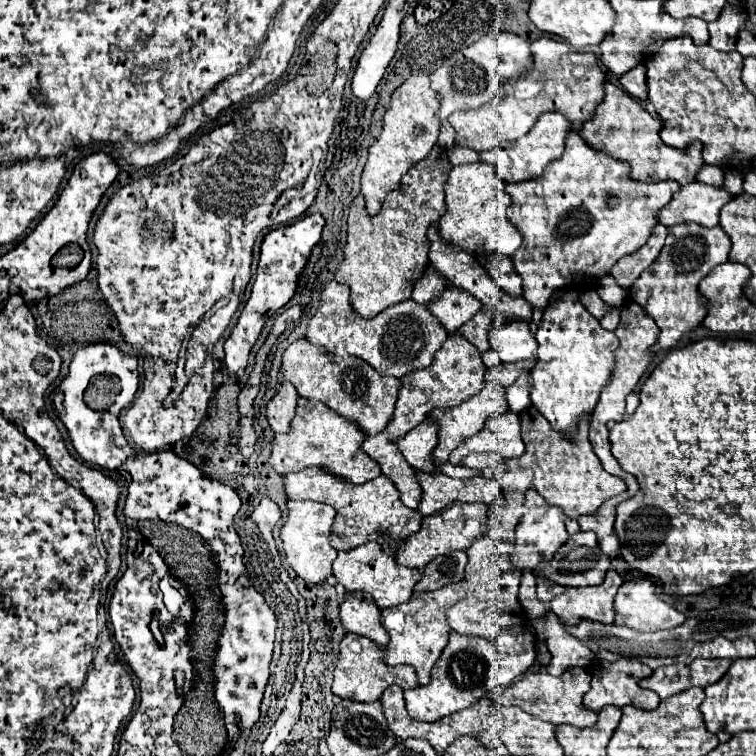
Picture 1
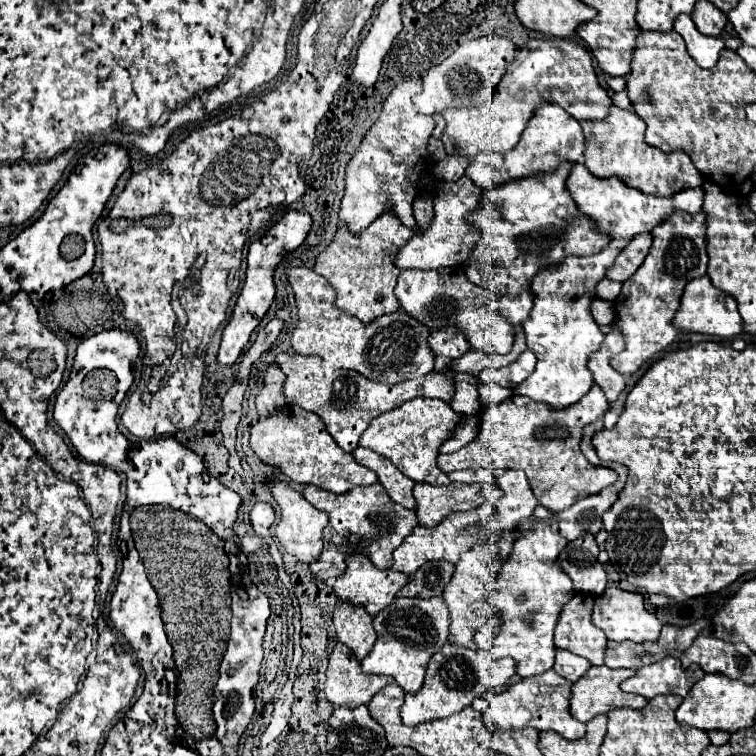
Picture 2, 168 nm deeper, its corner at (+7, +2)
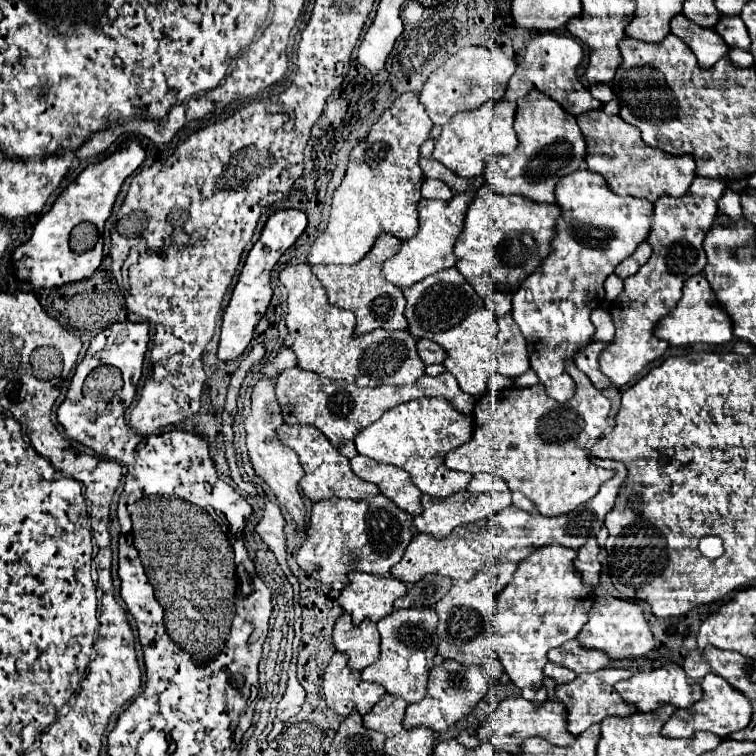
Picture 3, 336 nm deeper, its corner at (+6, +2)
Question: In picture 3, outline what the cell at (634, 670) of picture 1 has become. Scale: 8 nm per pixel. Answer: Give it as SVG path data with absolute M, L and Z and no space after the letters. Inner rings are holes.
M600 669L596 673L582 673L574 681L558 685L552 697L556 697L556 701L564 703L564 707L568 709L568 733L578 735L586 731L590 725L602 723L606 715L616 715L616 717L634 715L636 709L632 705L626 705L624 699L614 689L614 683L629 679L631 676L632 673L626 669Z

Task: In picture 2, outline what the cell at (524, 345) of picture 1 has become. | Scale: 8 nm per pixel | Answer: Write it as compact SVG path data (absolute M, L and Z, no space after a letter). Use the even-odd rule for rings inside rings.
M461 267L403 271L397 279L395 295L403 311L411 313L429 329L445 329L451 325L461 327L473 349L505 355L513 347L515 331L513 325L497 311L499 299L488 290L479 288L479 285L473 285Z

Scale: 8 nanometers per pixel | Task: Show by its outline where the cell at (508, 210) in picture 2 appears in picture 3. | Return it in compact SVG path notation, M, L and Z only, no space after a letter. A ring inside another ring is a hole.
M488 185L476 191L466 209L464 229L454 245L454 255L458 257L456 269L496 317L510 313L512 295L520 283L548 257L558 215L558 205L538 205L518 195L496 195Z

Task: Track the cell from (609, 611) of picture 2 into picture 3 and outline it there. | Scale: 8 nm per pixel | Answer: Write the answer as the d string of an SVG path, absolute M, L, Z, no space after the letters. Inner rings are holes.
M596 597L590 609L590 621L578 633L578 643L584 649L602 651L610 659L640 659L654 649L654 637L648 623L644 621L642 609L636 603L620 601L614 597Z

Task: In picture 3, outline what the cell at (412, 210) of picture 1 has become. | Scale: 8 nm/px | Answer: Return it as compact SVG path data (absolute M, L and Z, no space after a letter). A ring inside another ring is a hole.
M382 235L374 243L372 251L356 265L350 265L350 267L314 265L312 267L312 273L320 279L320 283L324 285L324 289L328 293L328 301L334 307L348 309L356 315L356 327L354 327L356 335L364 335L374 329L388 329L388 331L406 329L406 317L404 317L406 299L398 287L388 285L388 281L384 281L380 275L382 263L386 259L394 257L398 253L398 249L400 249L400 239L396 239L392 235Z

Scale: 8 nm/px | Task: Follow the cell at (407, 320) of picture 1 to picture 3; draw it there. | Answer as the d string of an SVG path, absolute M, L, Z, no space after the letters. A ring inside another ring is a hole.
M308 263L304 265L290 265L280 273L280 283L288 291L288 315L286 315L286 325L288 331L294 337L292 351L298 357L298 367L318 373L320 377L328 379L340 379L340 377L354 377L356 385L360 387L378 387L378 385L412 385L416 383L418 377L424 375L424 363L420 361L416 353L416 341L408 331L386 331L386 329L376 329L368 335L352 335L354 333L354 321L348 323L350 317L354 317L352 311L338 309L328 303L326 289L318 281L316 275L312 275L312 267Z

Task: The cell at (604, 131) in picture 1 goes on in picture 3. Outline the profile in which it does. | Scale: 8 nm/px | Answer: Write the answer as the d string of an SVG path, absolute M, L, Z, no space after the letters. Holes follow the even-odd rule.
M598 109L578 115L576 121L586 141L586 167L594 173L600 173L612 193L620 197L632 195L648 201L656 201L662 195L682 197L696 177L692 157L674 157L670 153L644 145L640 131L622 121L618 115L606 115L602 109Z

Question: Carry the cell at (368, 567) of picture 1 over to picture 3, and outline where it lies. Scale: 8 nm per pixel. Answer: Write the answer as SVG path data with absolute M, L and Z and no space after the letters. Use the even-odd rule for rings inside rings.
M352 571L348 585L342 589L340 607L350 613L352 623L360 625L364 619L378 623L384 615L394 611L394 601L408 591L404 583L394 577L376 577Z

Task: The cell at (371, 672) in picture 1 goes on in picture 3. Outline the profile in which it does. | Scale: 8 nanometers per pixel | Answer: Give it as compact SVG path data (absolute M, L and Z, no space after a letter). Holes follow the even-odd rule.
M334 653L322 677L322 689L328 707L340 717L348 717L352 711L366 715L386 693L378 683L362 681L360 671L348 667L344 653Z

